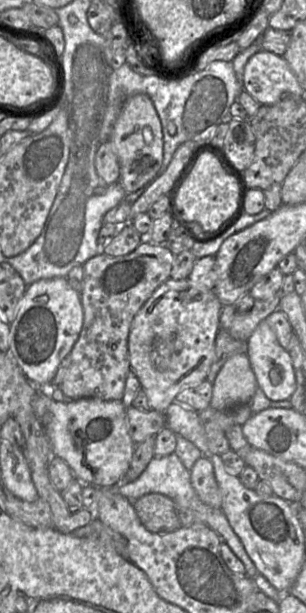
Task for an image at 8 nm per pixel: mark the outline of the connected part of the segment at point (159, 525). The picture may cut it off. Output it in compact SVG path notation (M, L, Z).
M145 494L133 506L143 526L152 533L166 534L182 527L175 502L163 494Z

